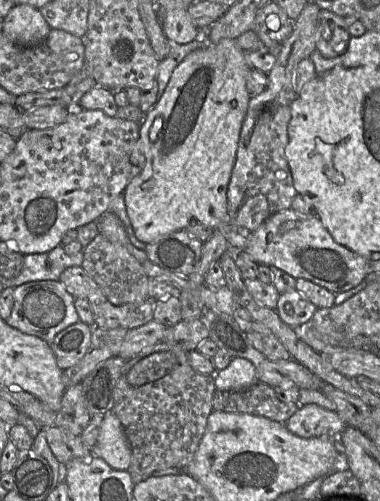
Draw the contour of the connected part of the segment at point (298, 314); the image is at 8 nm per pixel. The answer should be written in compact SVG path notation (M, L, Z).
M294 289L279 295L275 311L286 325L295 328L309 322L317 309L302 293Z

